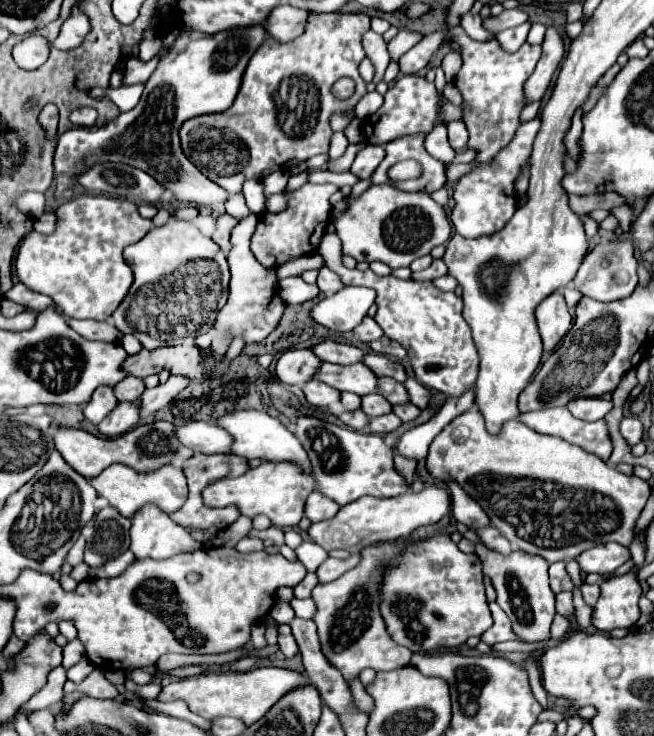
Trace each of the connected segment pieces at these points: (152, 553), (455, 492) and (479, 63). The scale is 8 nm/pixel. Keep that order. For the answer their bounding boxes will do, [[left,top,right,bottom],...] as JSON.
[[130,506,202,558],[448,482,490,528],[447,26,542,183]]

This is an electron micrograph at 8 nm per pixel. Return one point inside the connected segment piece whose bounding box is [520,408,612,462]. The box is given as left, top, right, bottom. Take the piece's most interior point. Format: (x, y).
(592, 436)

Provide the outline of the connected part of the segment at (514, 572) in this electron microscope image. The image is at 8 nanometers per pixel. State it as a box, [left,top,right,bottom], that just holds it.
[476,544,556,644]

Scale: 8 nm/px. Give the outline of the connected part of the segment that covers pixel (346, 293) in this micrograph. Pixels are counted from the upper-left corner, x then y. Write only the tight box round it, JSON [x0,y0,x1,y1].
[310,286,374,332]

